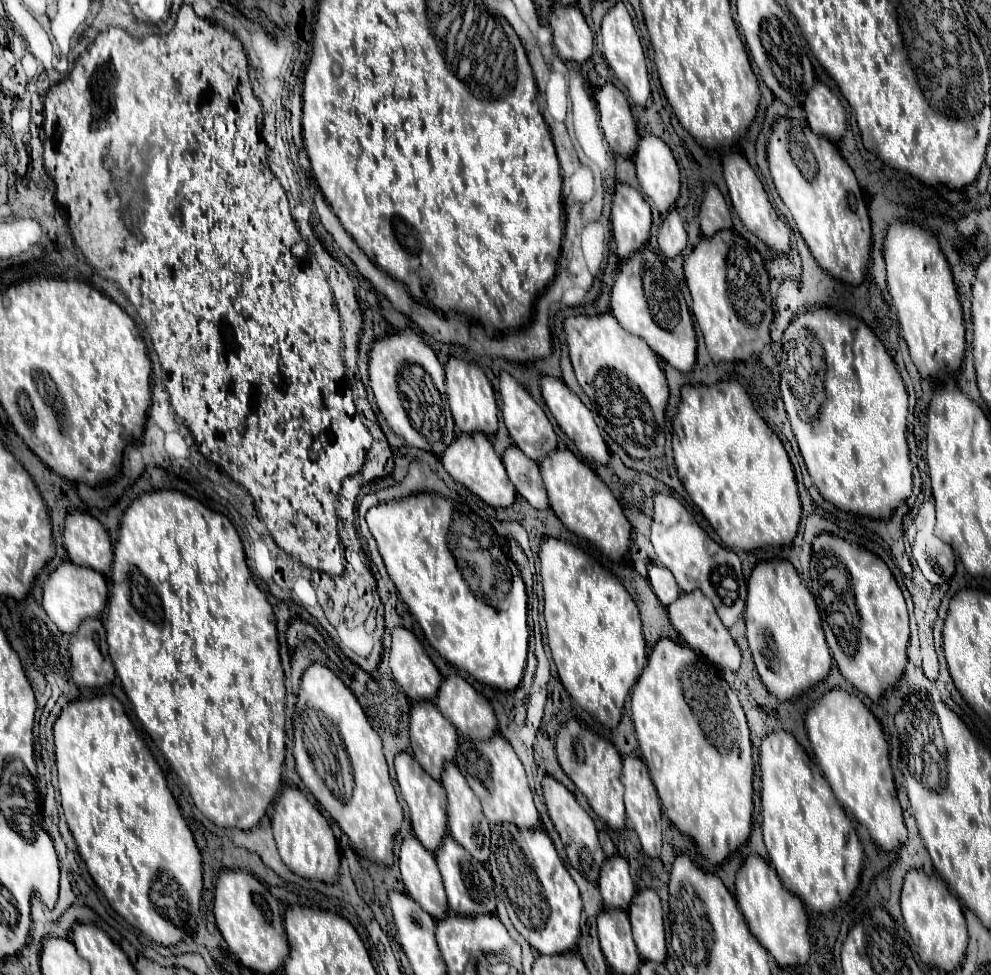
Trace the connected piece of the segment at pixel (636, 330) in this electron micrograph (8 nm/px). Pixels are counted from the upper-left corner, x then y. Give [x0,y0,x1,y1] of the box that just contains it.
[610,246,696,372]

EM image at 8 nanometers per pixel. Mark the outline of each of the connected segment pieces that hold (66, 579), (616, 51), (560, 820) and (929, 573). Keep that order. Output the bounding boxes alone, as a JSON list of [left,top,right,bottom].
[[42,560,108,634],[602,2,650,104],[542,776,604,882],[912,502,956,584]]

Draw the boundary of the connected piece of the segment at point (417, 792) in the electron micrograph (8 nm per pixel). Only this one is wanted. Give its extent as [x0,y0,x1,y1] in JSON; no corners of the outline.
[394,752,446,852]

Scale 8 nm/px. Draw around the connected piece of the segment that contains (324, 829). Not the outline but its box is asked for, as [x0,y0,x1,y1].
[272,786,340,882]

